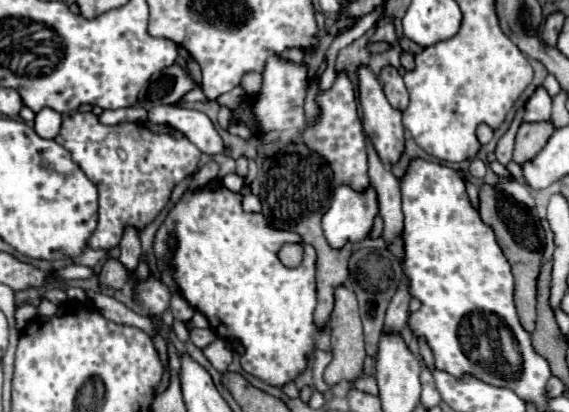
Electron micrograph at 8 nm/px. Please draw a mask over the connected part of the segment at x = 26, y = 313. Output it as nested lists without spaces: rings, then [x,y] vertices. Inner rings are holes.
[[[30,304],[18,308],[18,310],[16,310],[16,322],[18,322],[18,328],[20,328],[20,330],[26,328],[36,316],[38,316],[38,310],[36,310],[34,306],[30,306]]]

